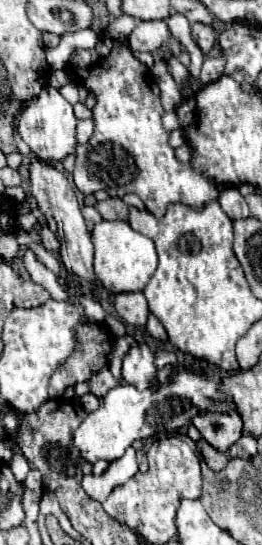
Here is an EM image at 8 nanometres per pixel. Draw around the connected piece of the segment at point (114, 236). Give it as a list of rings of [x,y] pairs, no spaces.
[[[101,221],[93,233],[95,245],[95,273],[107,293],[129,293],[143,291],[147,281],[157,269],[157,251],[149,237],[133,231],[127,221]]]

